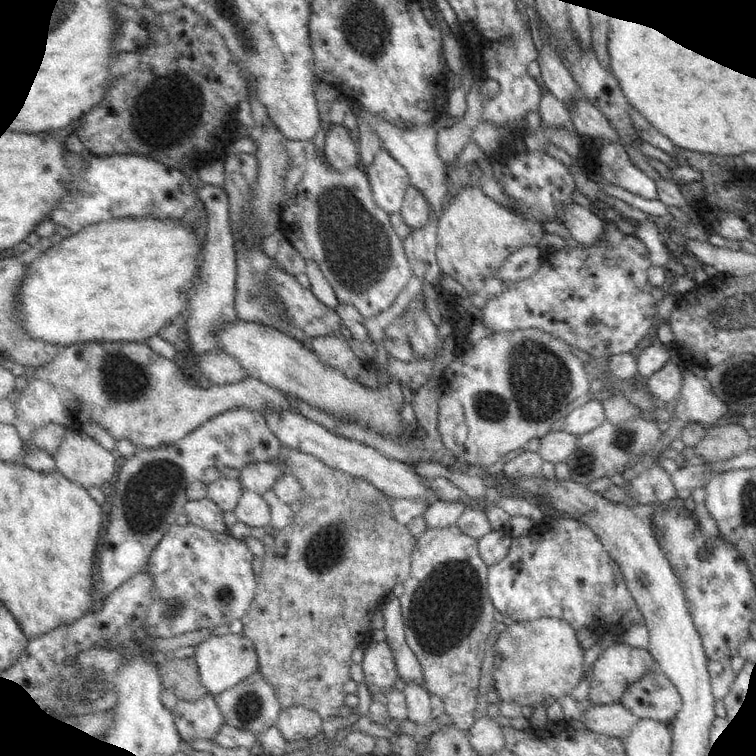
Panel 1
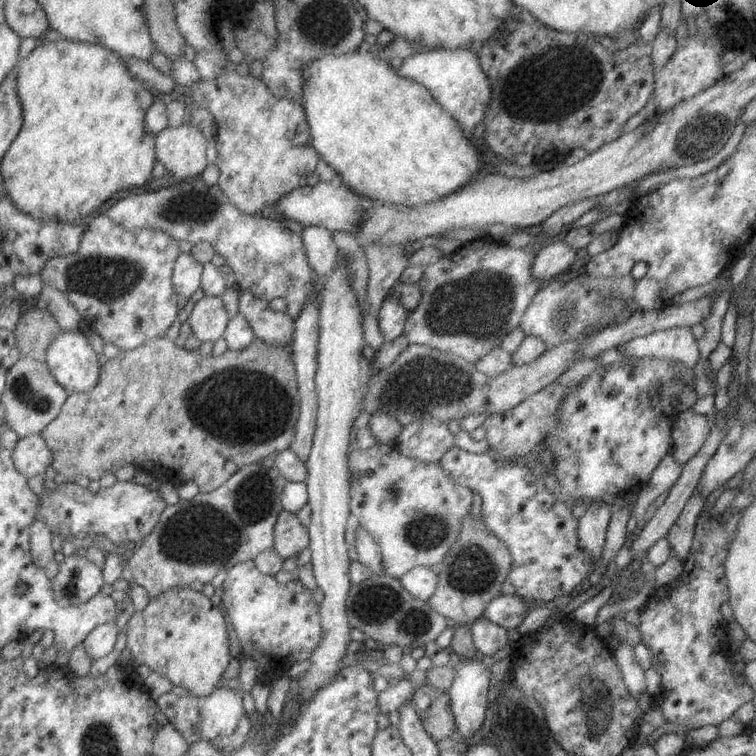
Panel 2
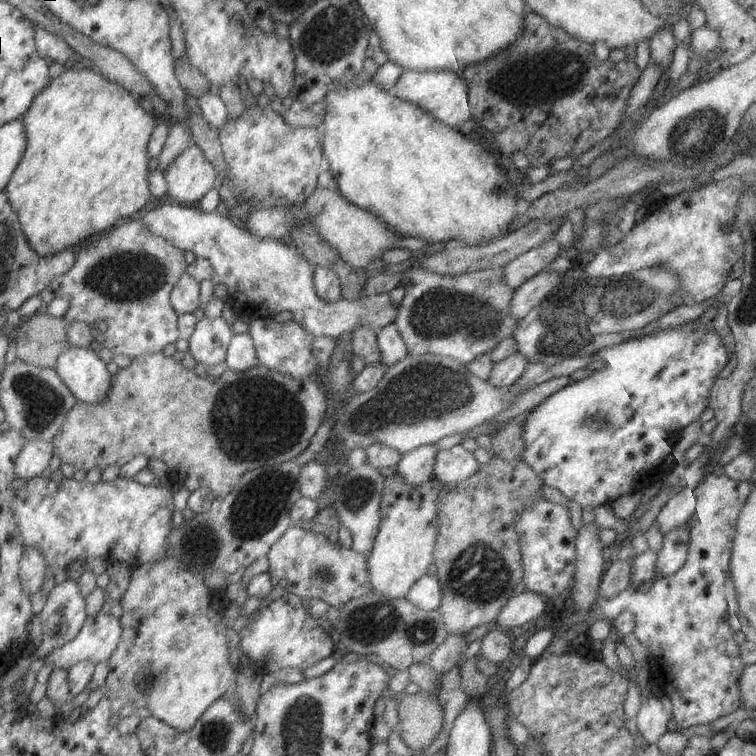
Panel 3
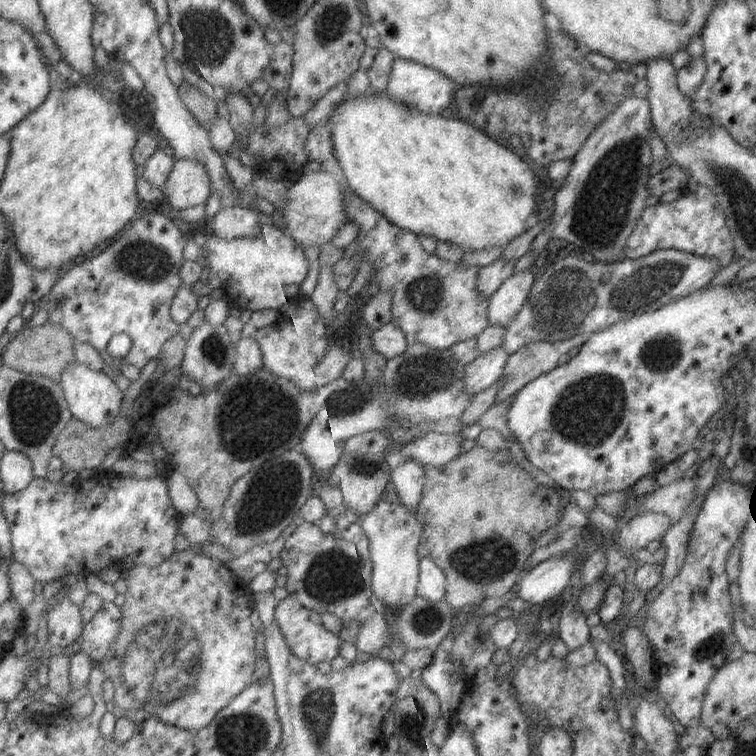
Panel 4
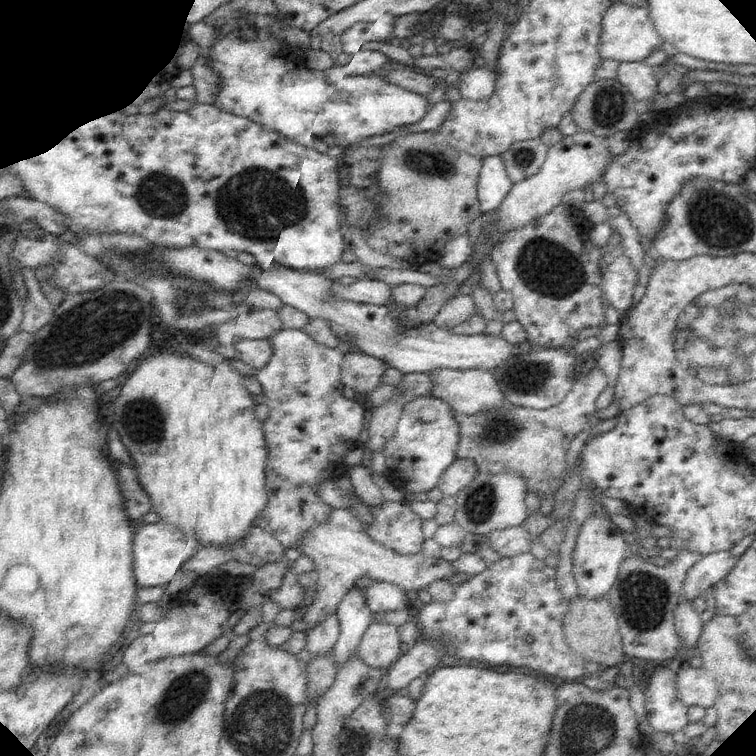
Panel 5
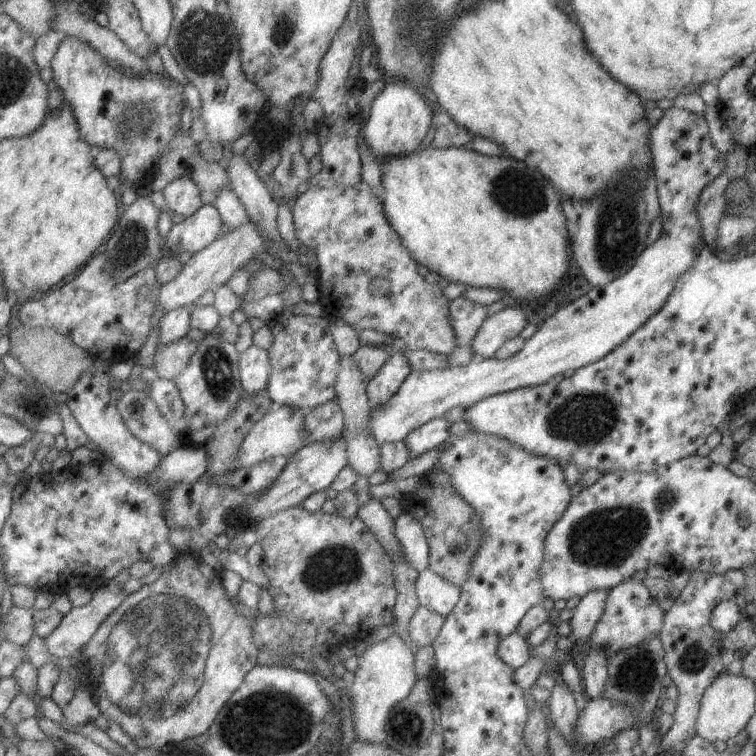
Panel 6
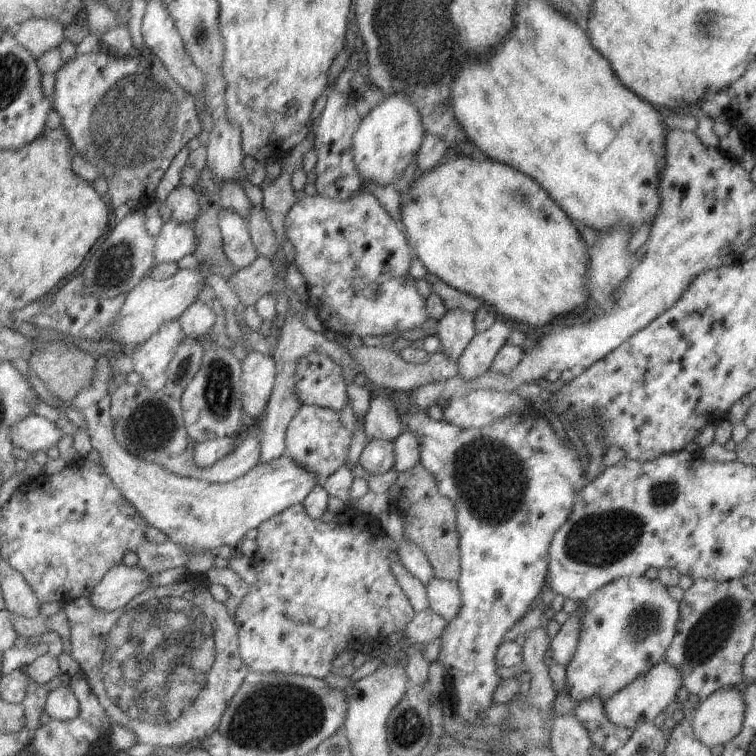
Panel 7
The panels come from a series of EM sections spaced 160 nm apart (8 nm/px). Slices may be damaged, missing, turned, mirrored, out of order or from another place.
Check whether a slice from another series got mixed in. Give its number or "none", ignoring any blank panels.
none

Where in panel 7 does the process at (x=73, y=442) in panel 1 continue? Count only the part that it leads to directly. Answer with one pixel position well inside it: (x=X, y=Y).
(x=184, y=204)

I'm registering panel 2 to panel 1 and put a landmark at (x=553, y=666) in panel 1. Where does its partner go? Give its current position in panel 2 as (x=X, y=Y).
(x=190, y=656)

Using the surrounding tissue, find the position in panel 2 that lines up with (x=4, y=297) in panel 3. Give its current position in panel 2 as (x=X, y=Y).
(x=2, y=292)

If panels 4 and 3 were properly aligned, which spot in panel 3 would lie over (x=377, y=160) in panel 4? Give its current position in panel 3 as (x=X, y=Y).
(x=380, y=179)

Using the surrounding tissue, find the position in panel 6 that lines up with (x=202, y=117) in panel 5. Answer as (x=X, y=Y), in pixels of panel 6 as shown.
(x=691, y=441)

